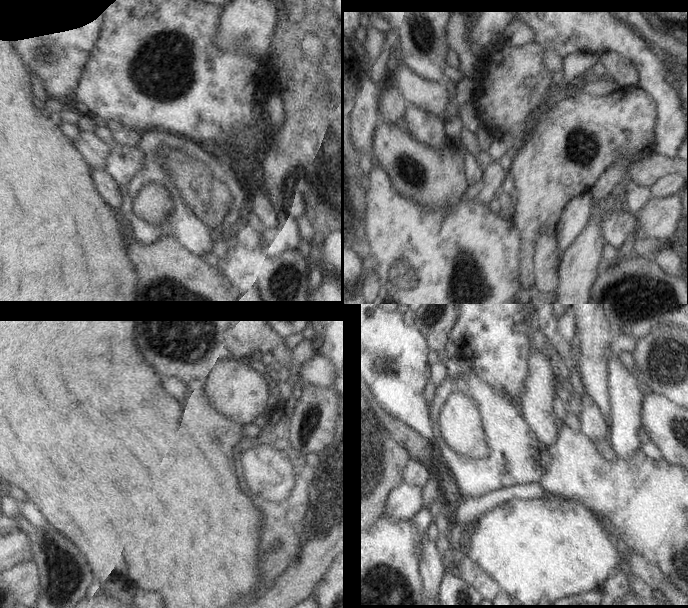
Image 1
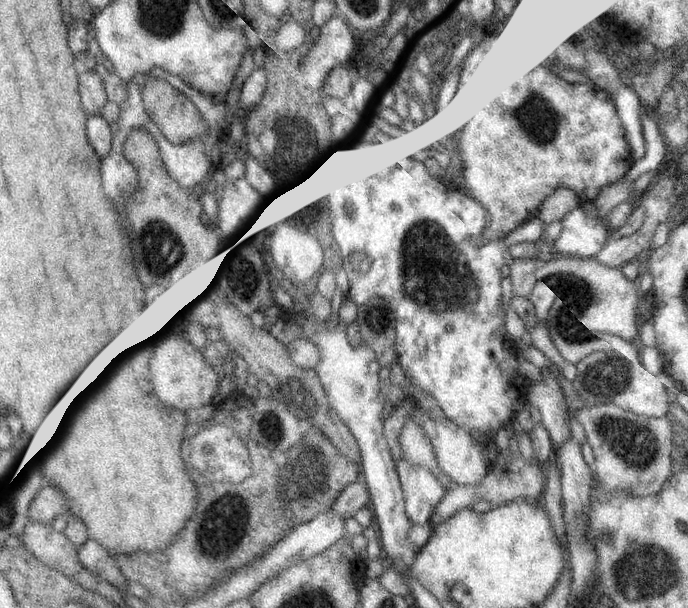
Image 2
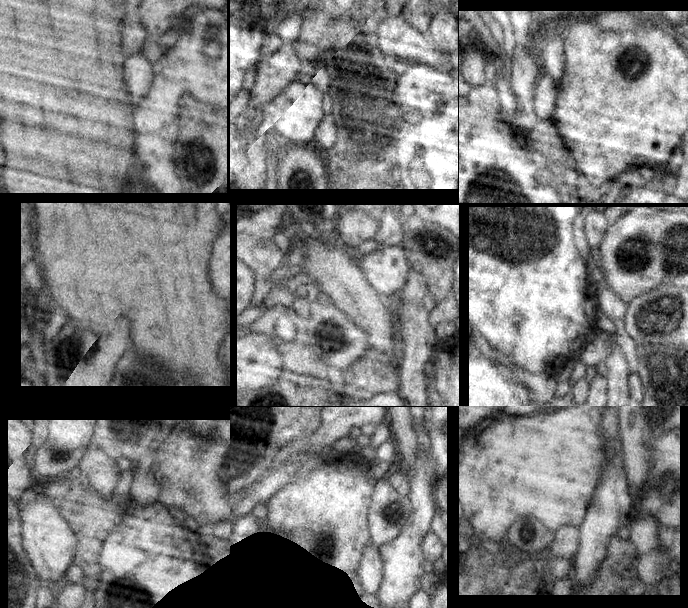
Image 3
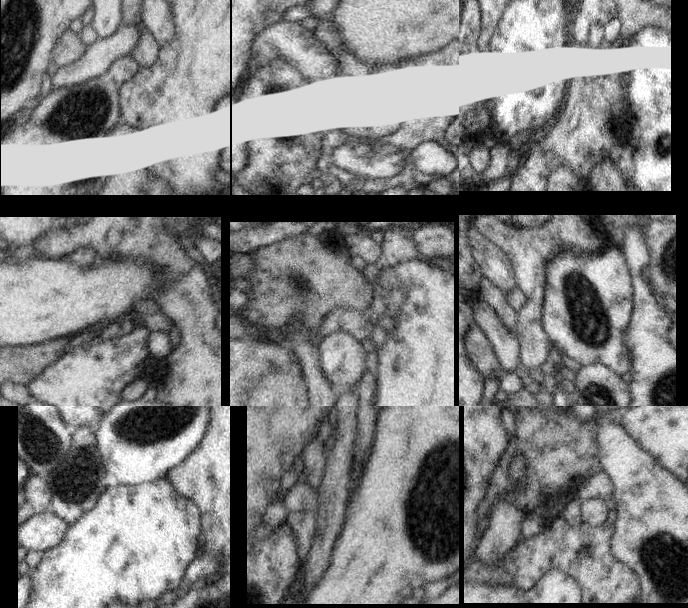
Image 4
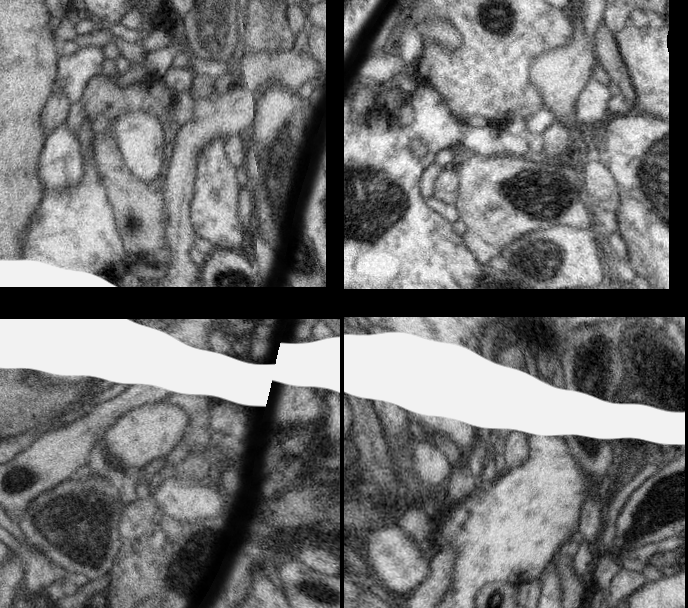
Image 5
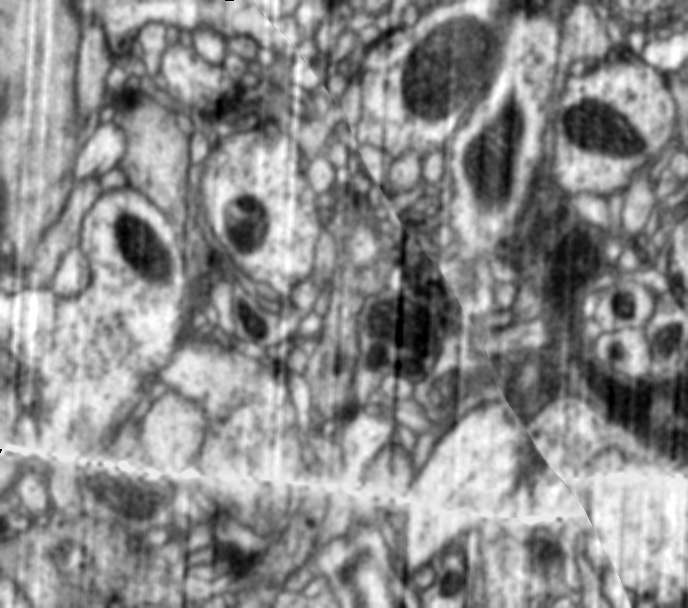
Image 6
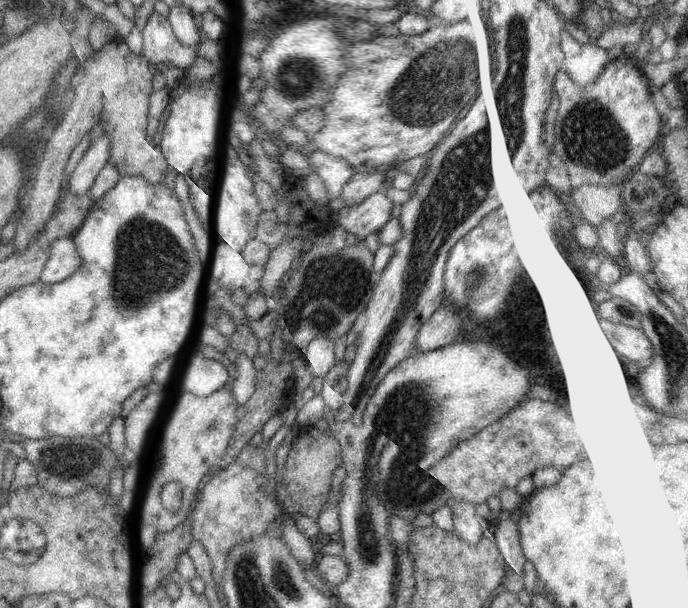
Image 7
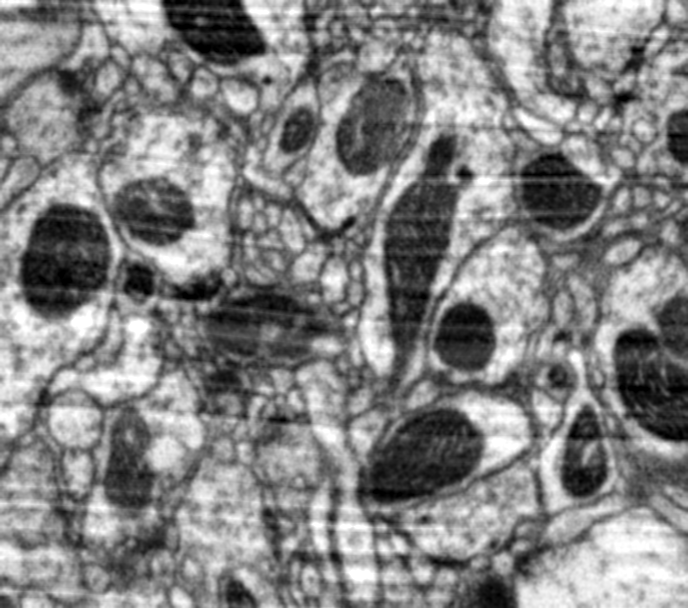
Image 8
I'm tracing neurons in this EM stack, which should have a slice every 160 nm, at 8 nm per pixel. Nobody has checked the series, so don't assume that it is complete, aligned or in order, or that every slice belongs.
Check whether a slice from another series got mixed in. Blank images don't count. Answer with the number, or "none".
4

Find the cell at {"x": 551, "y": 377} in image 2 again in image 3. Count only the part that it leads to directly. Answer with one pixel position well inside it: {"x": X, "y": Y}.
{"x": 546, "y": 466}

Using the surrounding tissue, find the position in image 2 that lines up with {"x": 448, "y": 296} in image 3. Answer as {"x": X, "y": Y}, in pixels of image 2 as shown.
{"x": 392, "y": 372}

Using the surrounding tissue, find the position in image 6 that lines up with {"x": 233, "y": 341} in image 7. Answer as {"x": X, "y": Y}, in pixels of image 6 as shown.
{"x": 279, "y": 352}

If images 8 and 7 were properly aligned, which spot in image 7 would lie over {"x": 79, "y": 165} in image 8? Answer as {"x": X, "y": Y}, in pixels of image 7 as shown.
{"x": 158, "y": 173}

